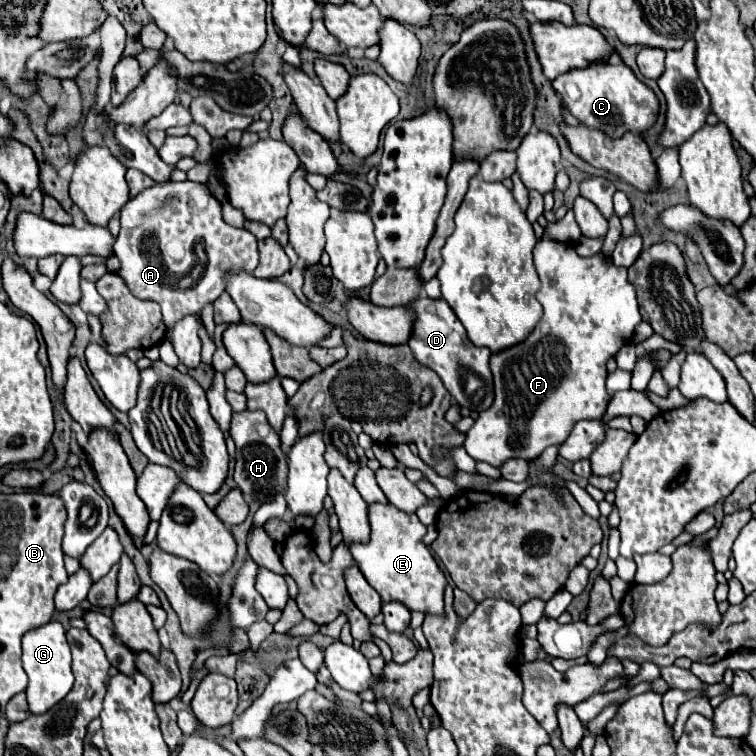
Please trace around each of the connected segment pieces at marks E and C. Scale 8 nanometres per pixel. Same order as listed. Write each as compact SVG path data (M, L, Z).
M372 503L368 505L368 523L368 543L348 545L364 579L380 593L382 601L400 601L410 611L440 615L440 611L444 611L446 577L434 561L430 549L422 543L426 527L420 523L416 513L404 513L390 503Z
M596 61L586 69L574 69L552 81L568 111L584 125L596 127L606 135L620 137L628 131L642 133L652 127L658 115L658 99L650 87L640 83L630 67L622 61Z

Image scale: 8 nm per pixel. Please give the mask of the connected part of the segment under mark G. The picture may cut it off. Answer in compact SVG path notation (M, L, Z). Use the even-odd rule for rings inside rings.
M50 621L46 627L32 629L30 633L22 637L22 665L30 679L26 687L26 699L28 699L30 713L42 715L68 695L74 683L72 655L70 655L70 647L68 647L68 641L66 641L66 635L60 623Z

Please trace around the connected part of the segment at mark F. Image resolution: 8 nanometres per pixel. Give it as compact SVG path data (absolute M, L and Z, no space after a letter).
M540 239L532 253L542 281L542 289L536 293L536 299L544 307L544 317L526 341L490 357L496 399L488 411L480 413L480 419L476 419L464 441L464 449L474 461L484 461L492 467L502 467L508 459L536 459L546 447L564 443L578 421L600 419L610 401L604 385L608 375L606 361L616 355L618 347L630 343L634 327L642 321L636 289L628 281L626 269L616 267L612 259L604 259L600 255L584 259L576 255L572 245L552 239Z

